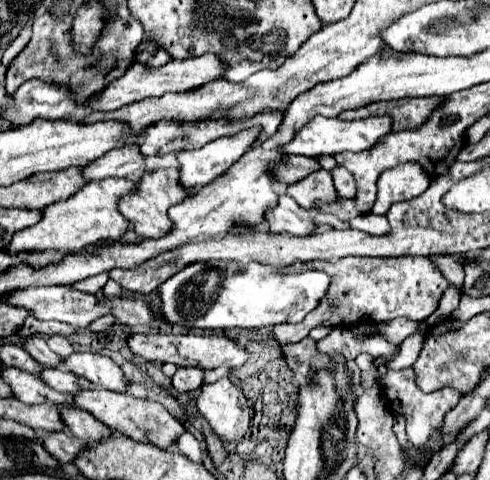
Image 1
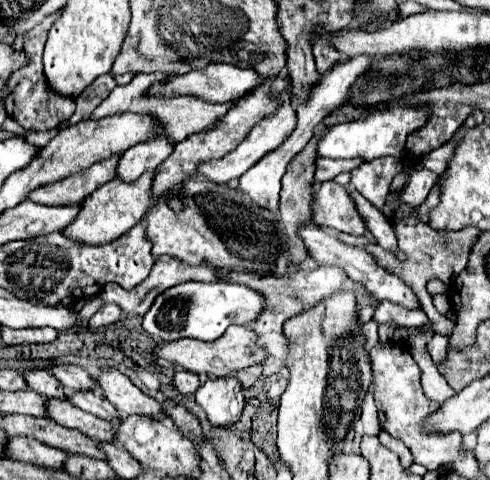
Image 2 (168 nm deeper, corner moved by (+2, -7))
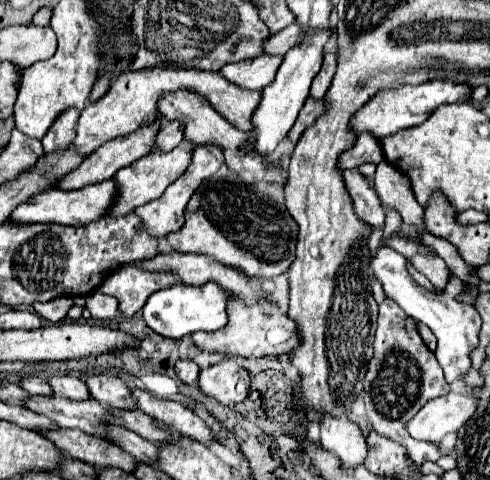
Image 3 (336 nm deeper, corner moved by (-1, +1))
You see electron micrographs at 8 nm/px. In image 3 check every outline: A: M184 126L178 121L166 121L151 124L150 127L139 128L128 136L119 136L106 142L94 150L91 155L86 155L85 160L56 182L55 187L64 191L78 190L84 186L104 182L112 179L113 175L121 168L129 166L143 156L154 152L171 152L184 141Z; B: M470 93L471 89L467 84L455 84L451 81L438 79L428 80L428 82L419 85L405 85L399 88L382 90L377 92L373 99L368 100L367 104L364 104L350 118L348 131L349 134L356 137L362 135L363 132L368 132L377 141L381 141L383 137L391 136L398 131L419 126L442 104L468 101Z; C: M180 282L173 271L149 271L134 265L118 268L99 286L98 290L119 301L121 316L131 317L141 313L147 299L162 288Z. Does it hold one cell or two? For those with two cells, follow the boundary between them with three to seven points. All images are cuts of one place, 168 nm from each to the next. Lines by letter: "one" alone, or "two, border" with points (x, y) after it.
A: two, border (161, 122), (159, 129), (154, 135), (151, 145), (152, 152)
B: one
C: one

